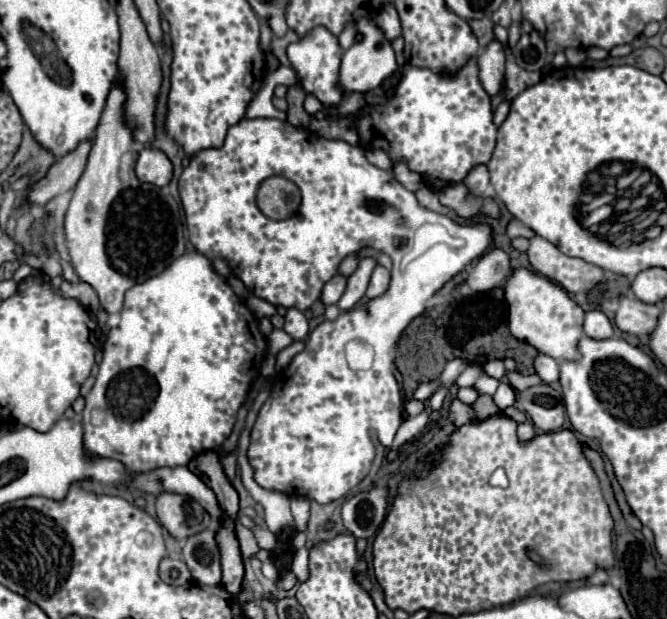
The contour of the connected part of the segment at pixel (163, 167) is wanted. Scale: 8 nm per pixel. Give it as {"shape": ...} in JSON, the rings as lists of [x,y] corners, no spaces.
{"shape":[[[144,148],[136,160],[136,176],[140,182],[166,186],[172,180],[172,162],[162,150]]]}

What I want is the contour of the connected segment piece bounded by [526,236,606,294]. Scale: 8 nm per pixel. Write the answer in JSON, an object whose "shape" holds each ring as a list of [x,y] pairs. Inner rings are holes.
{"shape":[[[540,236],[530,238],[530,248],[526,254],[538,274],[560,284],[570,294],[588,292],[606,278],[602,268],[562,254],[554,244]]]}

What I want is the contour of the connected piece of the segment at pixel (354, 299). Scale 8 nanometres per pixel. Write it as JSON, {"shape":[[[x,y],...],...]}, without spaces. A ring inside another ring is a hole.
{"shape":[[[362,258],[362,260],[360,260],[356,272],[354,272],[352,276],[348,276],[346,292],[344,292],[344,296],[340,298],[340,302],[338,302],[338,308],[340,308],[340,310],[350,310],[350,308],[354,308],[354,306],[362,300],[374,266],[376,266],[376,260],[374,260],[374,258]]]}

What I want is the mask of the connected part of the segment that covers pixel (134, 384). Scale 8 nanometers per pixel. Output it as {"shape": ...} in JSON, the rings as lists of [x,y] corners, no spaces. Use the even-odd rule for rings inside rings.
{"shape":[[[198,250],[194,252],[184,252],[180,258],[176,258],[166,270],[162,270],[158,276],[152,276],[144,280],[142,284],[132,286],[126,292],[124,308],[120,312],[120,322],[108,332],[108,338],[104,342],[104,358],[100,362],[100,372],[96,376],[96,382],[86,396],[86,408],[84,408],[84,444],[88,454],[104,456],[104,458],[116,458],[126,464],[128,470],[134,472],[148,472],[152,468],[162,468],[162,466],[186,466],[194,456],[206,452],[206,450],[218,450],[222,442],[232,434],[236,414],[240,406],[244,404],[248,390],[254,380],[254,362],[262,360],[266,356],[266,336],[258,328],[256,316],[248,310],[244,298],[236,296],[226,278],[222,278],[214,268],[212,262],[200,254]],[[94,408],[100,408],[104,412],[104,422],[100,426],[94,426],[90,422],[90,412]]]}

